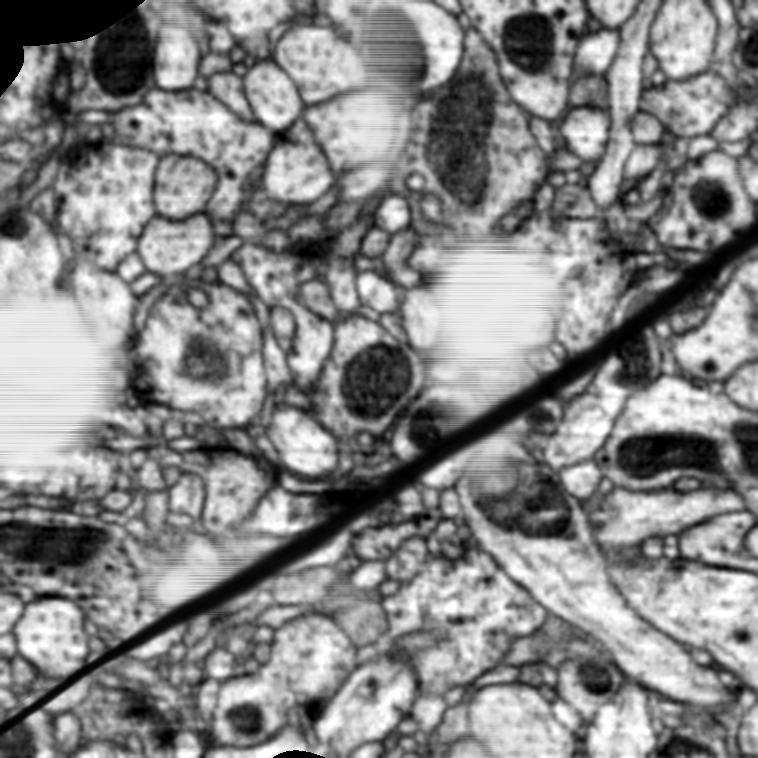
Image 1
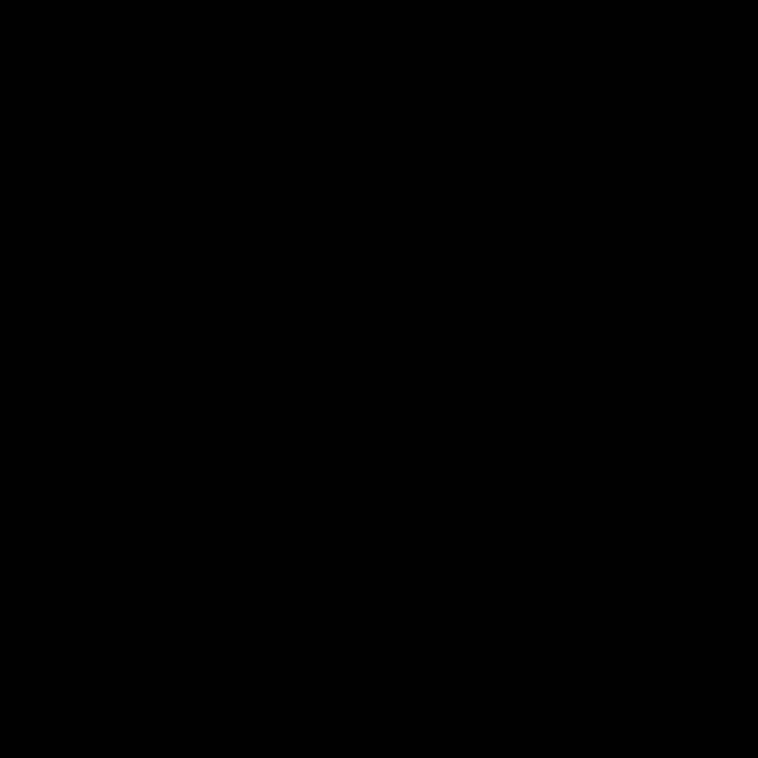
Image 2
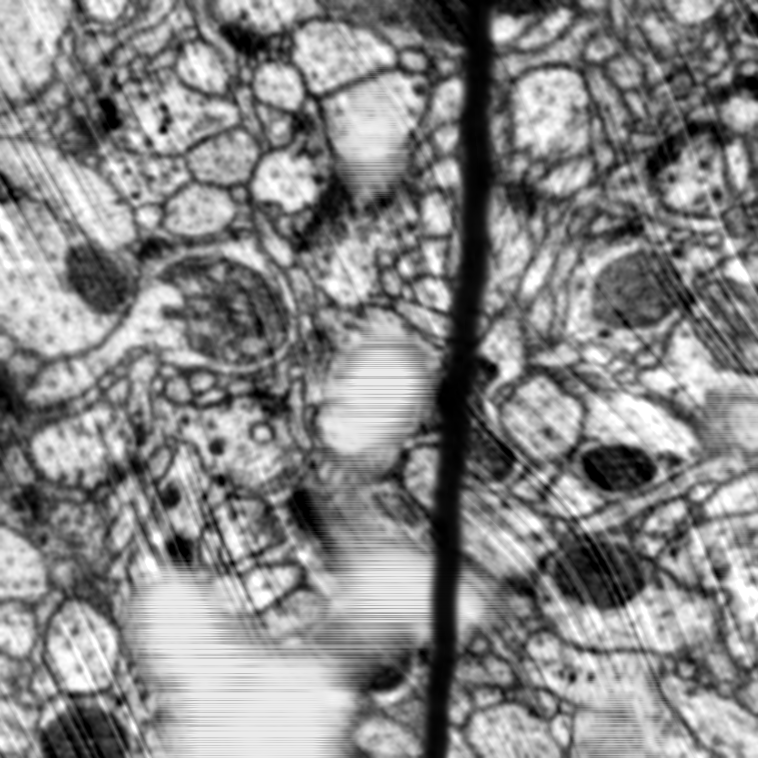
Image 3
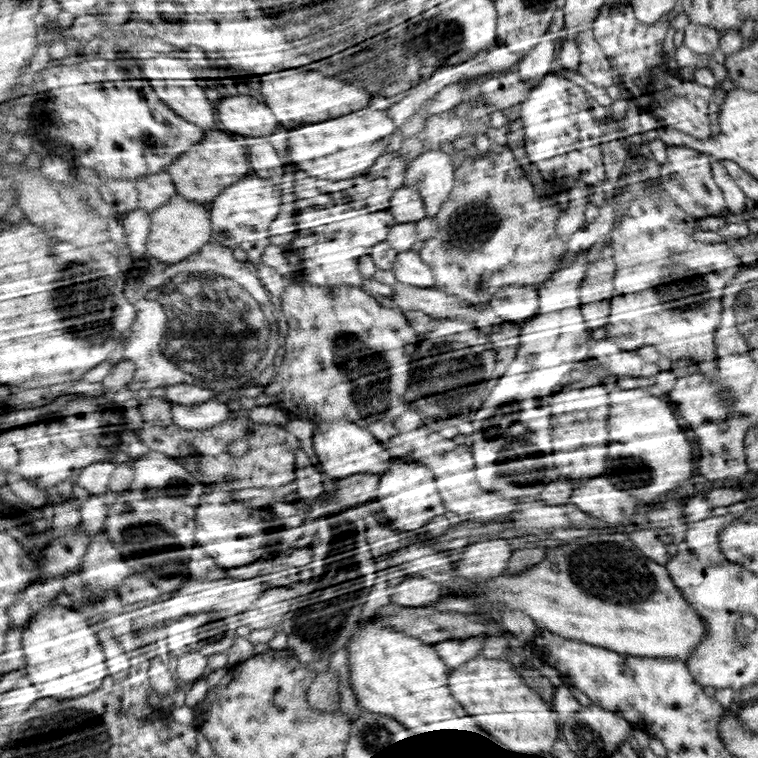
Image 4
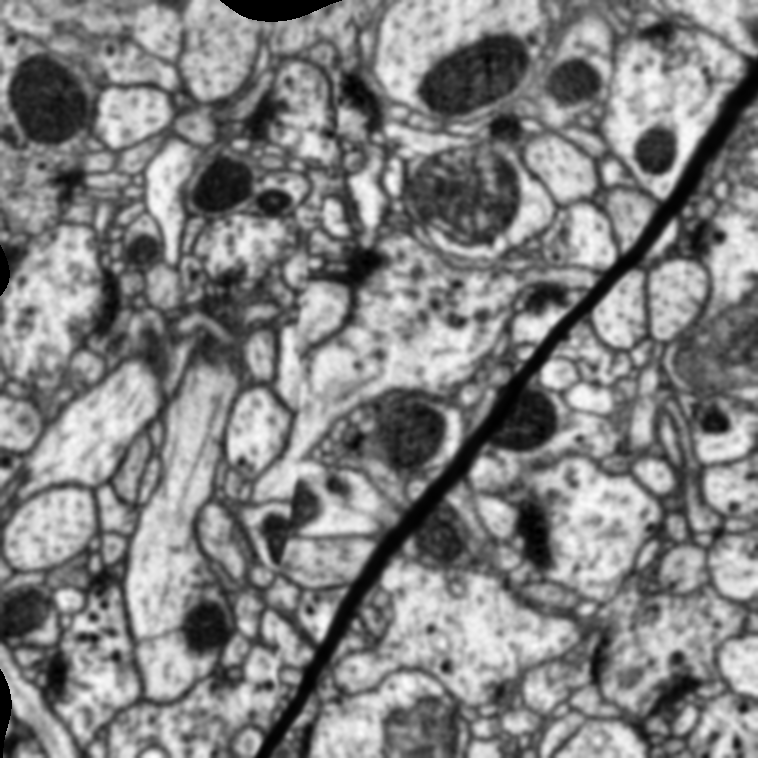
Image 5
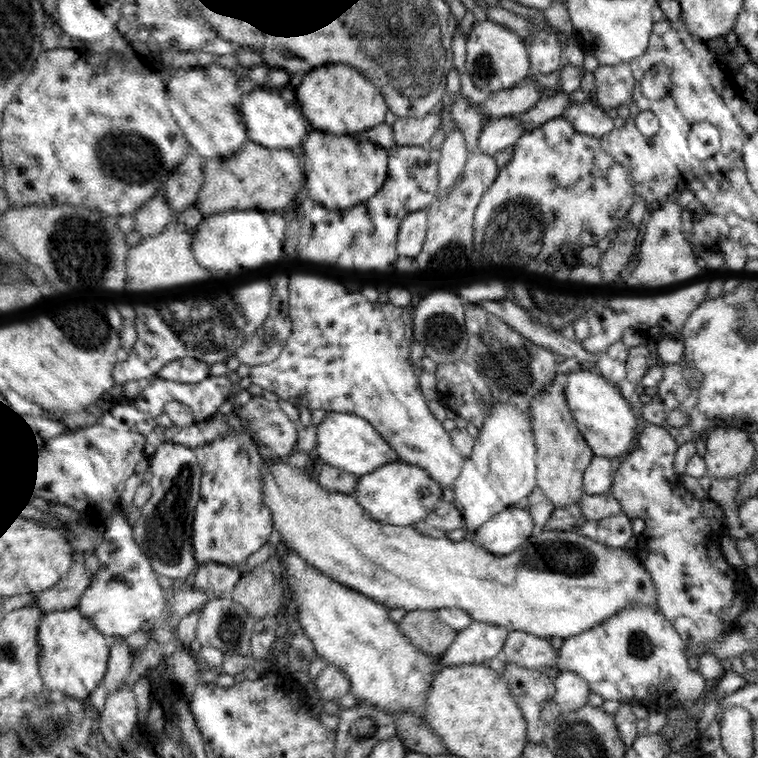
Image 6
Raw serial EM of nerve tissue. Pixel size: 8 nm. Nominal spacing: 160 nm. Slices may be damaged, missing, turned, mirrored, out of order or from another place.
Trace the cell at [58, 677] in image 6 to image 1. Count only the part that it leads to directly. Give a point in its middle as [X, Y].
[51, 635]

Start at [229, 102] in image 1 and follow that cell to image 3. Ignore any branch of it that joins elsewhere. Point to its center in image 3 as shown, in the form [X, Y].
[279, 126]

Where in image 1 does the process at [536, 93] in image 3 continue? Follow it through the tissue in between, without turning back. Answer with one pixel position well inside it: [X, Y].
[586, 131]

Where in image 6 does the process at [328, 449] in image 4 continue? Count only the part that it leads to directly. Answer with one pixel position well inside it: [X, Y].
[345, 440]

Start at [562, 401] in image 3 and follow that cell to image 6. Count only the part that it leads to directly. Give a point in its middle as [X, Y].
[563, 454]

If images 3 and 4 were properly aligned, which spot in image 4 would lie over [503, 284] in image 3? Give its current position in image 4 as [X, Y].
[553, 257]

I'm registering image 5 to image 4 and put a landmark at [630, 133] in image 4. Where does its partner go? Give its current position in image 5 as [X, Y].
[601, 619]

